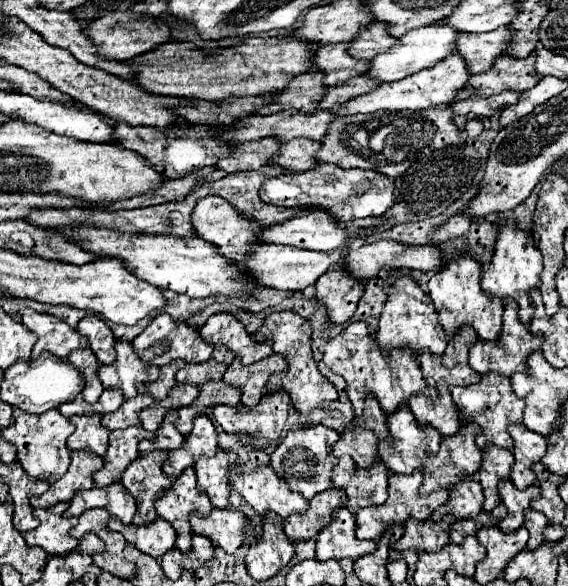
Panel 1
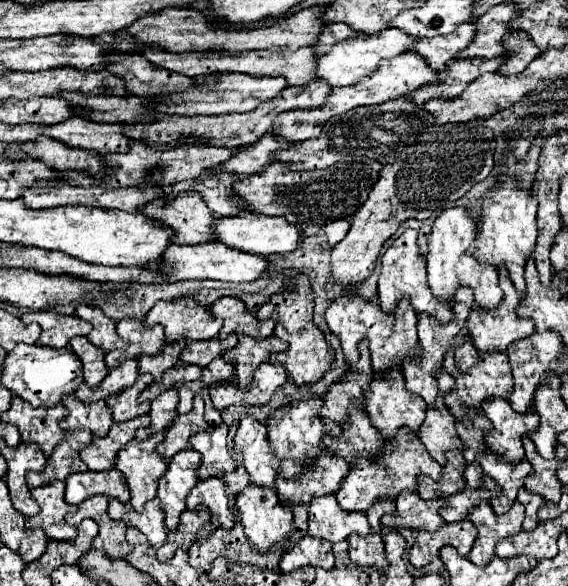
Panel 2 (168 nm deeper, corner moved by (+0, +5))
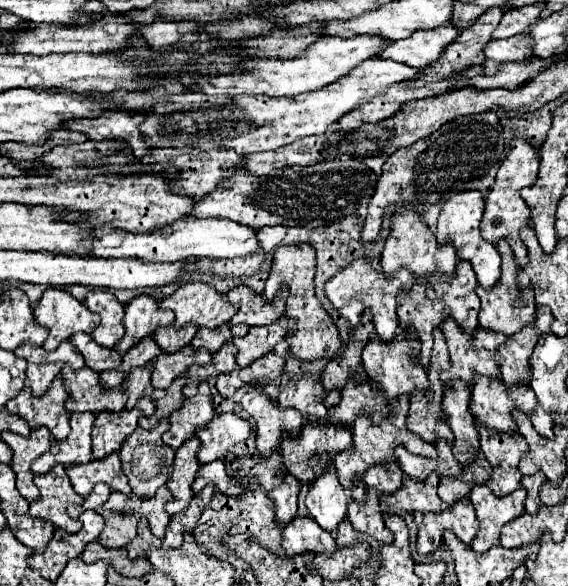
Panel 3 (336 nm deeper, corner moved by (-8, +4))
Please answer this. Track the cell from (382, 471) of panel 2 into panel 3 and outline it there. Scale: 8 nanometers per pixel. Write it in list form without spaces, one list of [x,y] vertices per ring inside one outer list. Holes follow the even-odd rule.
[[[400,396],[400,398],[396,398],[396,402],[392,402],[392,408],[388,412],[388,418],[384,418],[384,422],[372,424],[372,422],[368,422],[368,414],[360,414],[360,418],[356,418],[356,424],[352,426],[352,436],[354,436],[352,448],[340,452],[334,458],[336,476],[338,476],[342,486],[350,488],[354,484],[354,478],[360,480],[368,466],[384,464],[384,462],[396,462],[394,448],[398,444],[404,444],[406,450],[412,450],[412,454],[422,454],[422,456],[428,456],[428,458],[436,458],[436,448],[430,442],[424,442],[418,434],[412,434],[408,430],[406,414],[408,414],[408,396]]]

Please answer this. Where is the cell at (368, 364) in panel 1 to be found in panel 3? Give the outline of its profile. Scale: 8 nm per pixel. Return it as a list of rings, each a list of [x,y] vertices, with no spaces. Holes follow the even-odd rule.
[[[356,258],[326,282],[326,296],[330,298],[334,308],[340,312],[340,316],[344,316],[350,322],[352,328],[360,324],[360,316],[366,308],[370,308],[372,312],[378,312],[378,336],[384,342],[390,342],[398,332],[398,316],[396,316],[398,293],[399,291],[407,292],[414,281],[413,274],[408,270],[398,270],[386,278],[384,274],[374,270],[370,258]]]

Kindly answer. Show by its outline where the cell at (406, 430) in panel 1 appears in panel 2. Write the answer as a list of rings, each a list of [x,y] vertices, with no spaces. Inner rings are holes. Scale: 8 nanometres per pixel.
[[[396,369],[384,377],[374,377],[374,381],[364,389],[364,397],[370,421],[382,433],[384,441],[392,441],[402,429],[412,433],[420,431],[420,425],[426,417],[426,403],[418,395],[404,389],[404,375]]]

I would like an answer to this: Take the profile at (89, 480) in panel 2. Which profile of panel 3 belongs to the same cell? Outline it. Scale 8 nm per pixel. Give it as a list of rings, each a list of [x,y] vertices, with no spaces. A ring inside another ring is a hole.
[[[110,454],[108,458],[92,460],[92,462],[86,462],[80,466],[70,466],[66,470],[66,474],[72,480],[74,490],[82,498],[86,498],[90,494],[90,490],[94,488],[94,484],[98,484],[98,482],[104,482],[122,494],[132,494],[128,478],[124,476],[124,472],[120,468],[118,454]]]

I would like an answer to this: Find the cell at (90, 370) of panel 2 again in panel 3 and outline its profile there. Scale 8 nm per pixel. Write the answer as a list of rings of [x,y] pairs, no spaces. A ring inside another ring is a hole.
[[[74,334],[70,342],[76,346],[76,350],[84,356],[84,362],[88,368],[96,372],[106,372],[106,370],[116,370],[122,362],[122,356],[116,354],[112,348],[104,348],[92,340],[90,334]]]

